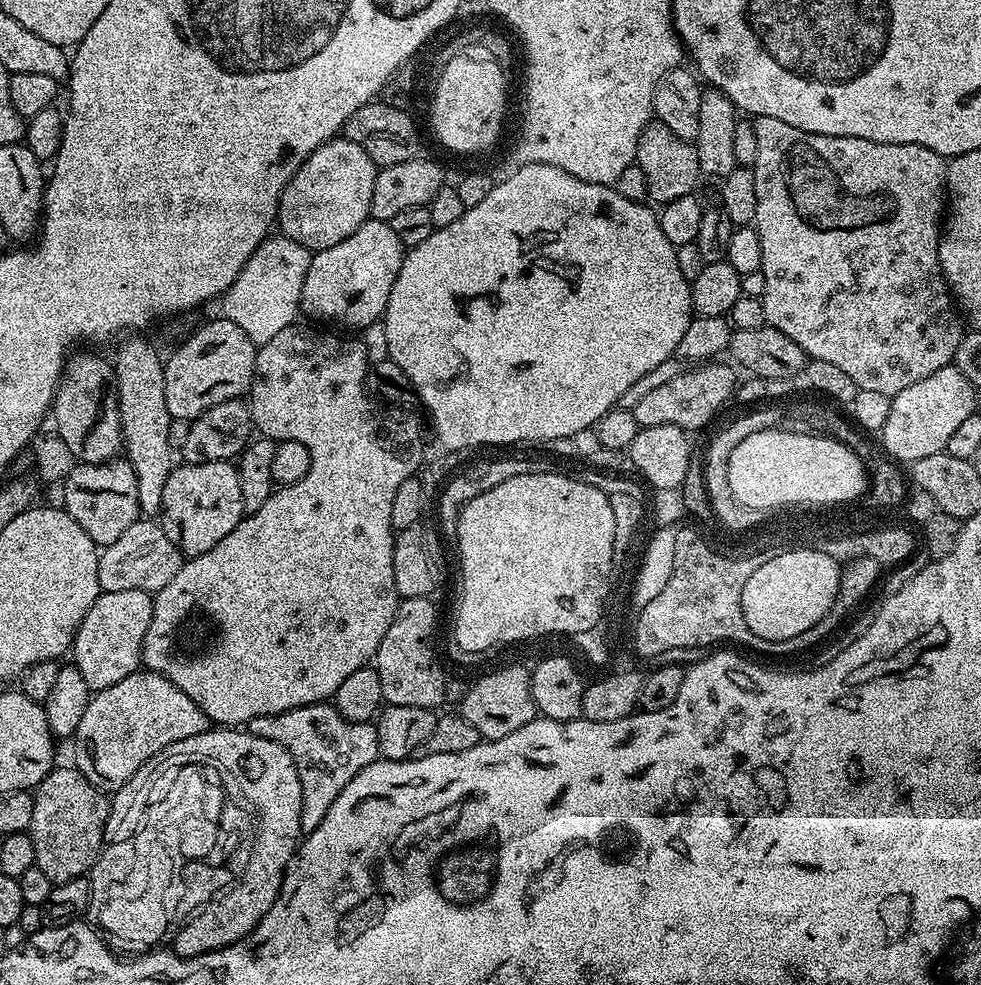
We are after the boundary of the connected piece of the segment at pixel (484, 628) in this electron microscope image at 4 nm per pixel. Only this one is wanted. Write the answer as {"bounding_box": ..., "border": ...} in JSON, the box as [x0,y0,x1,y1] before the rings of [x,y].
{"bounding_box":[454,470,618,648],"border":[[[545,470],[518,474],[499,482],[498,486],[479,494],[478,498],[459,509],[454,537],[458,554],[464,557],[464,596],[462,611],[458,614],[458,634],[464,648],[484,648],[484,644],[496,644],[496,640],[512,640],[513,637],[528,636],[528,632],[548,632],[548,628],[588,628],[588,624],[596,620],[596,612],[600,612],[600,592],[604,592],[606,573],[611,570],[608,563],[614,560],[618,552],[614,546],[614,510],[610,510],[607,492],[590,486],[575,475],[572,476]]]}

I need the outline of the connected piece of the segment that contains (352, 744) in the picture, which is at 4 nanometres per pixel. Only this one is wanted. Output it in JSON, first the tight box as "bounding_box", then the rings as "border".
{"bounding_box":[246,702,381,834],"border":[[[332,702],[307,704],[282,714],[259,716],[248,723],[246,730],[258,738],[278,742],[278,746],[285,748],[294,760],[298,782],[302,782],[300,831],[304,834],[318,830],[318,822],[326,818],[326,810],[334,806],[334,798],[346,790],[350,778],[354,778],[358,770],[366,770],[366,766],[381,759],[375,723],[350,722],[342,718]]]}

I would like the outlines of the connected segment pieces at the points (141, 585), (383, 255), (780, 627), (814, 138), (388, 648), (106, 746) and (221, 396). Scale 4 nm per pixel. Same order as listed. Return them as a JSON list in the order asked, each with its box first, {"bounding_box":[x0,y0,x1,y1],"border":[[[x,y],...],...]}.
[{"bounding_box":[98,518,182,593],"border":[[[138,518],[113,544],[100,552],[98,562],[98,582],[101,592],[114,590],[142,590],[157,593],[174,574],[178,574],[182,563],[182,553],[164,533],[163,527],[155,519]]]},{"bounding_box":[300,218,405,330],"border":[[[369,218],[350,238],[342,238],[338,246],[312,252],[306,282],[302,282],[300,312],[344,328],[367,330],[384,315],[405,251],[404,243],[385,221]]]},{"bounding_box":[744,550,840,636],"border":[[[794,550],[792,556],[779,556],[774,562],[764,562],[760,565],[758,571],[748,579],[748,588],[744,588],[744,612],[748,612],[748,624],[752,624],[752,628],[756,628],[756,632],[760,632],[760,636],[796,636],[796,632],[805,632],[810,630],[819,619],[834,606],[834,600],[838,595],[836,591],[837,573],[840,570],[839,564],[832,564],[829,557],[819,557],[812,550]]]},{"bounding_box":[754,116,962,397],"border":[[[769,116],[759,117],[758,135],[760,149],[754,171],[762,207],[755,230],[758,242],[762,242],[762,266],[759,271],[766,274],[766,294],[762,299],[767,327],[782,330],[786,338],[794,338],[805,357],[830,362],[844,373],[850,374],[859,390],[875,390],[878,394],[893,397],[906,390],[906,386],[914,386],[914,382],[930,378],[934,370],[949,367],[956,358],[962,327],[960,328],[961,317],[954,307],[954,297],[944,278],[944,271],[940,268],[942,217],[946,212],[945,157],[917,144],[887,144],[866,138],[814,134],[798,126],[790,126],[790,122],[778,122],[778,118]]]},{"bounding_box":[374,596,444,710],"border":[[[426,596],[404,598],[397,604],[390,630],[386,630],[374,657],[385,705],[422,706],[436,710],[444,704],[439,666],[432,660],[431,649],[427,646],[428,641],[434,639],[431,628],[437,624],[437,615],[438,608]]]},{"bounding_box":[74,670,209,790],"border":[[[137,670],[122,682],[114,682],[114,686],[99,689],[88,701],[74,737],[74,767],[94,787],[115,790],[134,778],[146,762],[167,753],[171,744],[194,738],[194,734],[207,732],[209,727],[209,718],[202,714],[198,702],[182,694],[174,682],[157,672]]]},{"bounding_box":[164,318,257,421],"border":[[[217,318],[209,324],[204,324],[189,340],[184,340],[176,348],[176,353],[172,357],[167,357],[164,365],[164,381],[166,382],[166,410],[174,420],[193,421],[201,416],[210,406],[218,406],[218,402],[235,400],[243,397],[251,389],[252,374],[256,370],[257,345],[242,334],[239,326],[234,326],[234,322]]]}]

